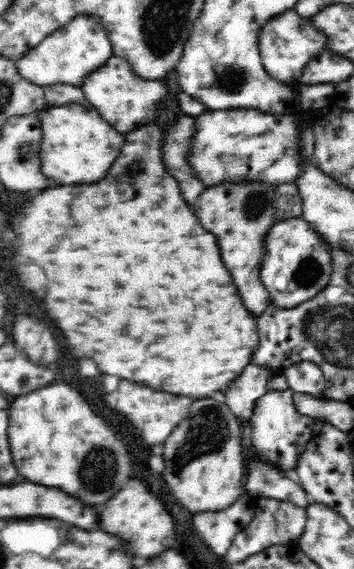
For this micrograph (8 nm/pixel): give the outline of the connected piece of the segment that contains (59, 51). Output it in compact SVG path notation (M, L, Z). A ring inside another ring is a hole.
M76 17L70 24L56 29L40 44L28 49L18 60L20 75L40 86L70 85L82 89L91 74L96 73L114 56L112 43L101 26L88 17Z

